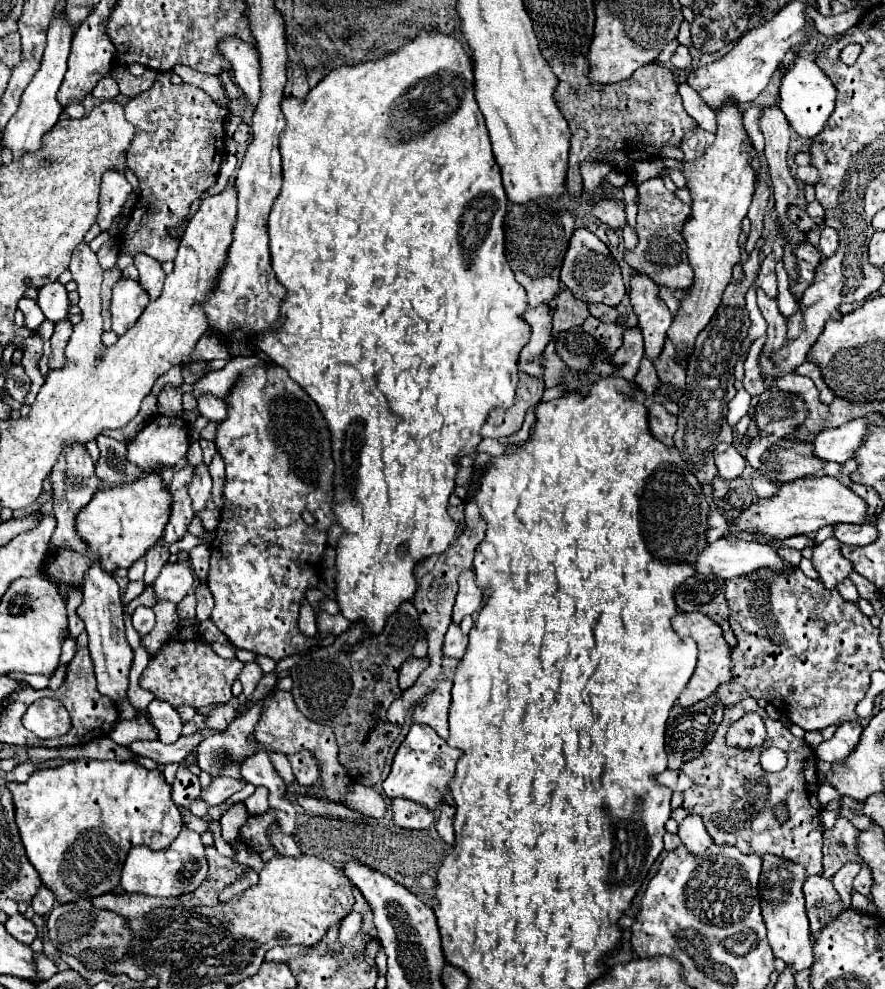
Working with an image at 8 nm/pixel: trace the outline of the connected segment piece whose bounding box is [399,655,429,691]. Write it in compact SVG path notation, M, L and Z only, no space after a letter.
M409 657L407 661L405 661L405 665L401 667L401 671L399 671L399 687L405 691L405 689L409 689L415 681L417 681L417 677L419 677L419 673L425 669L425 665L429 665L429 659L427 657L423 657L423 659L417 659L417 657Z

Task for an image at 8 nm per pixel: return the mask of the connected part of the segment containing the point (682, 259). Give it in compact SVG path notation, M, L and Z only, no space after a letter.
M659 179L645 181L639 191L637 201L637 237L639 243L633 251L625 251L625 261L641 273L647 273L657 285L665 285L671 289L687 289L693 283L693 269L689 269L685 241L681 237L681 229L691 213L689 205L679 201Z

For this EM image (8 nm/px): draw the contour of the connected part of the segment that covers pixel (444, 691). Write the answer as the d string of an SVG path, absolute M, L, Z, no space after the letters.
M443 679L413 709L413 721L429 725L443 739L449 737L447 711L451 703L451 679Z

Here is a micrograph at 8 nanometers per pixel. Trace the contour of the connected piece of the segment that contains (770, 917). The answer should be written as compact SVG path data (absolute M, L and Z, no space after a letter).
M765 855L761 859L763 867L759 875L759 895L761 913L767 925L767 939L775 957L783 959L787 965L793 965L793 971L799 973L813 965L813 943L803 899L803 883L807 879L805 867L777 855Z

